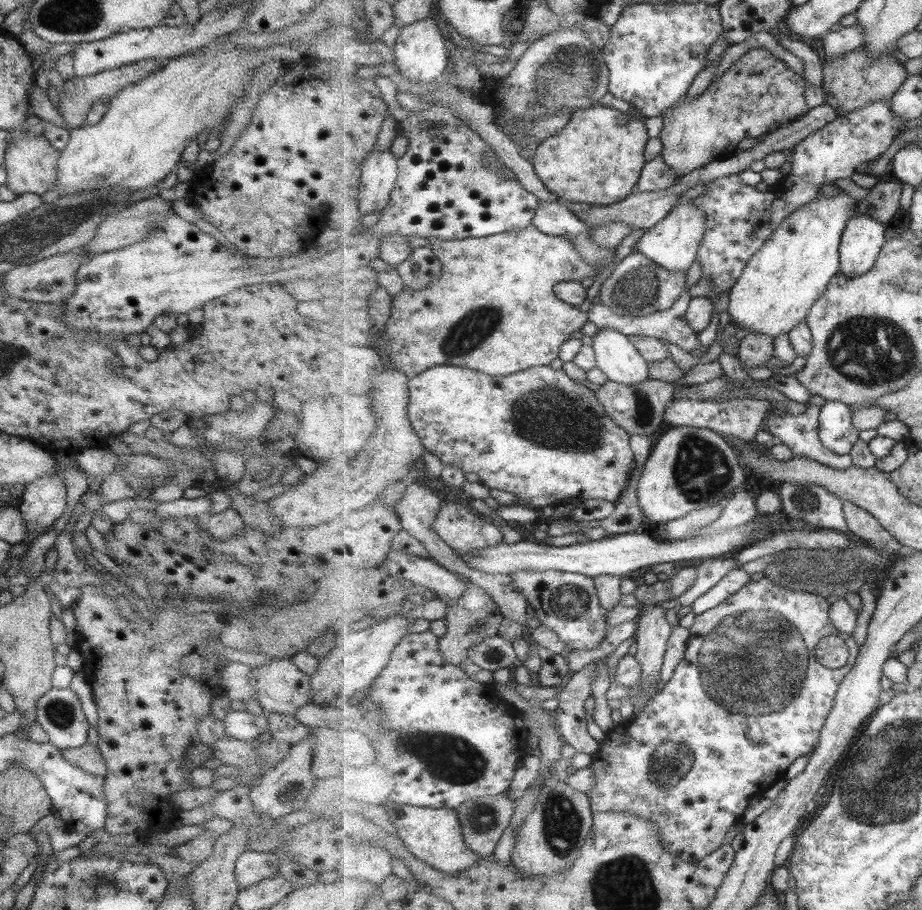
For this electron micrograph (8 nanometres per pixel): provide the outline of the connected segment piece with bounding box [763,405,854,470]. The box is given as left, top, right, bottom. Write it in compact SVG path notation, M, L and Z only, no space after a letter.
M810 405L810 410L800 416L768 415L763 429L768 429L775 441L780 439L799 456L818 460L836 470L850 470L854 467L852 456L838 454L823 444L820 437L821 416L822 407Z

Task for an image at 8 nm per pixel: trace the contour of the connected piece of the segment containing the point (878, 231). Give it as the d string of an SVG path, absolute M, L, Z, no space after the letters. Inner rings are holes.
M859 210L847 224L841 246L841 272L859 277L870 272L888 244L886 224Z

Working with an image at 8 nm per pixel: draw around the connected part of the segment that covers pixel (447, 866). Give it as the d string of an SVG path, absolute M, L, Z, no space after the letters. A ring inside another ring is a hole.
M386 803L388 814L397 828L396 834L405 841L406 846L430 866L452 876L460 875L464 870L476 866L482 857L468 844L463 822L457 809L426 808L408 804Z

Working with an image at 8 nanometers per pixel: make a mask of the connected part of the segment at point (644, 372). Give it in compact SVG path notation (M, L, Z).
M613 328L600 329L593 346L597 350L597 367L609 376L610 381L633 386L650 379L648 359L627 334Z

